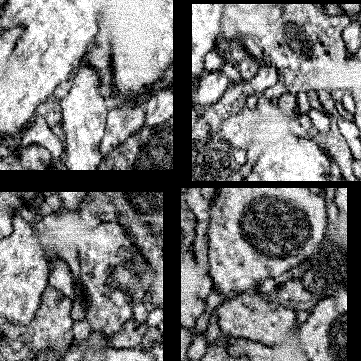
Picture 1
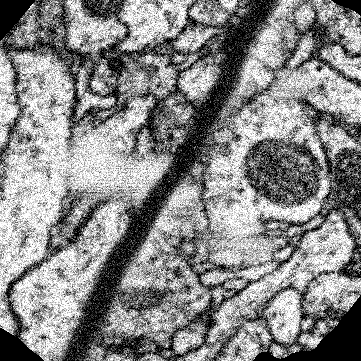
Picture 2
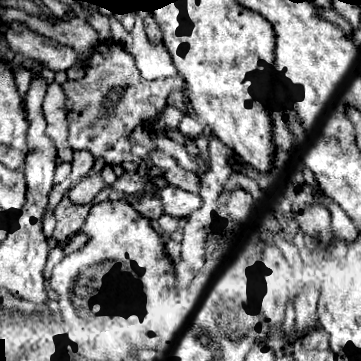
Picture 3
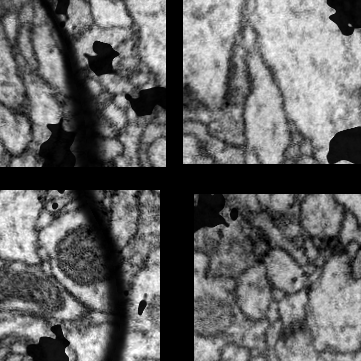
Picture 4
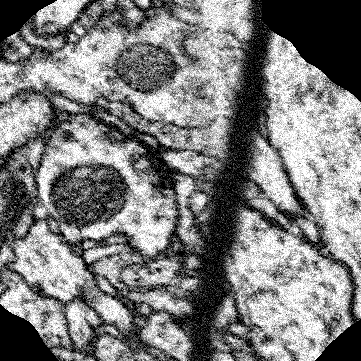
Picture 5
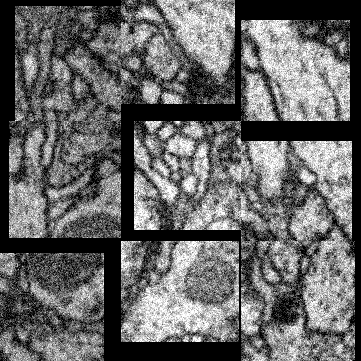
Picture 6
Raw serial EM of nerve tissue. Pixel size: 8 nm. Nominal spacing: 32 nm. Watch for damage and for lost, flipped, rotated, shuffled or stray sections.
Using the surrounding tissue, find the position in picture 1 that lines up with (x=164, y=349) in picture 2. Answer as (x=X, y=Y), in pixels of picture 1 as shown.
(x=345, y=16)

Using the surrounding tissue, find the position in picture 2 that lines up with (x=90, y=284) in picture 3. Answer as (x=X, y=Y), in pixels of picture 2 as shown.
(x=290, y=188)

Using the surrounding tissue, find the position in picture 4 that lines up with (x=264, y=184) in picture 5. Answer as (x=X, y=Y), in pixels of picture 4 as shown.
(x=251, y=82)

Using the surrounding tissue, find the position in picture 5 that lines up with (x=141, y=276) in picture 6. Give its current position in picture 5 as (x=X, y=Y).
(x=93, y=116)

